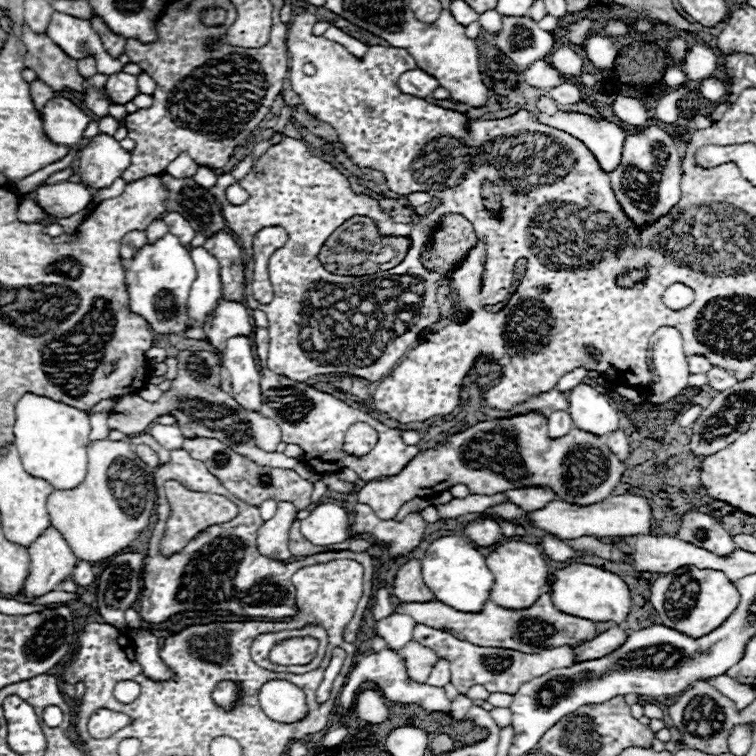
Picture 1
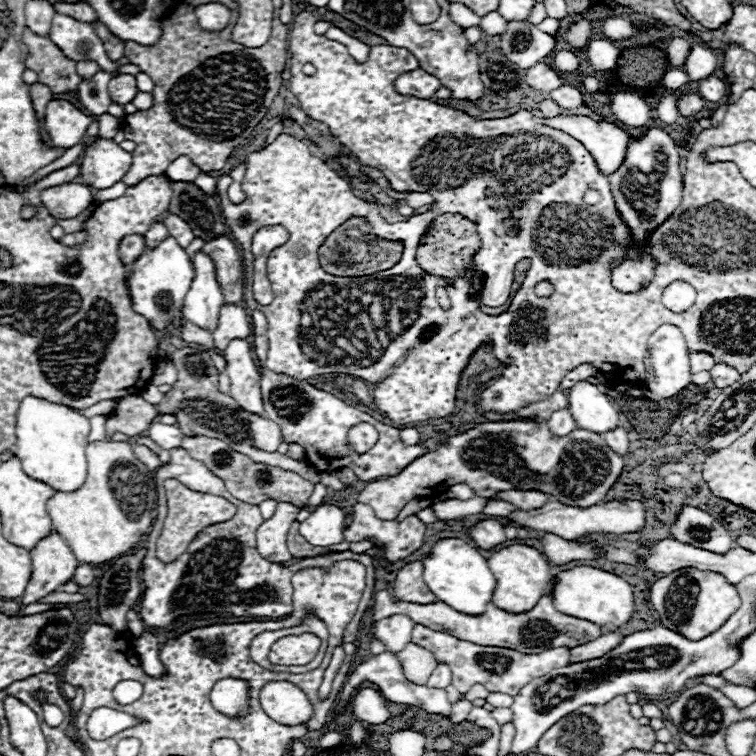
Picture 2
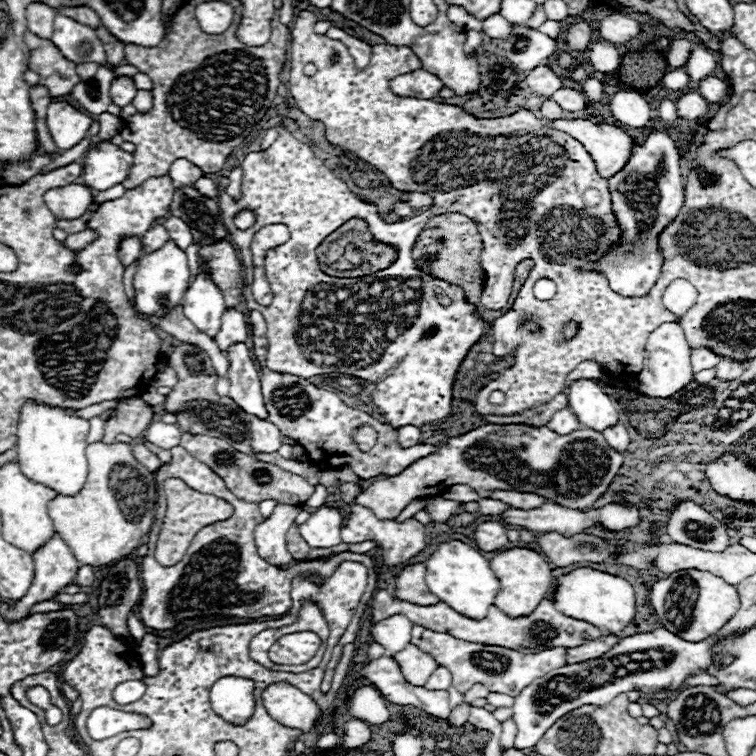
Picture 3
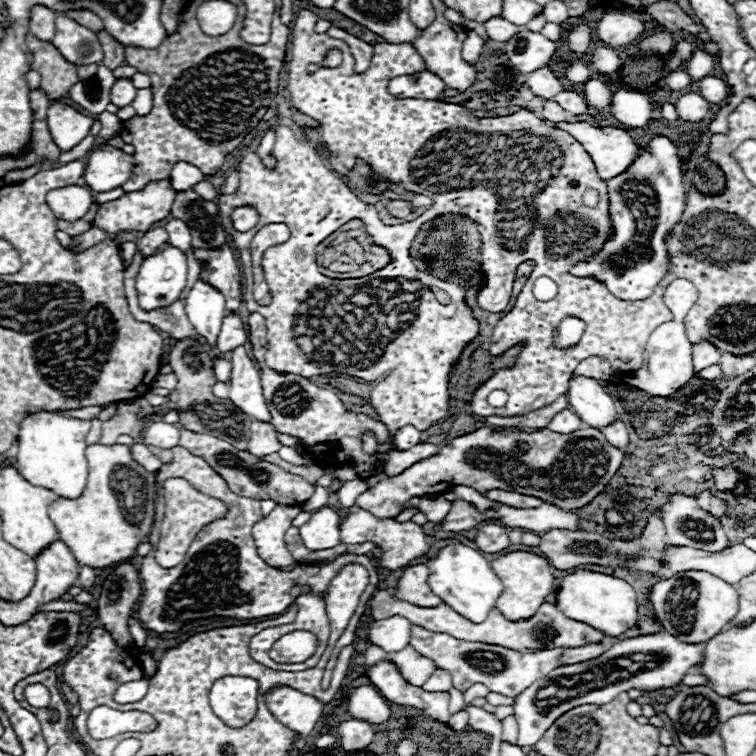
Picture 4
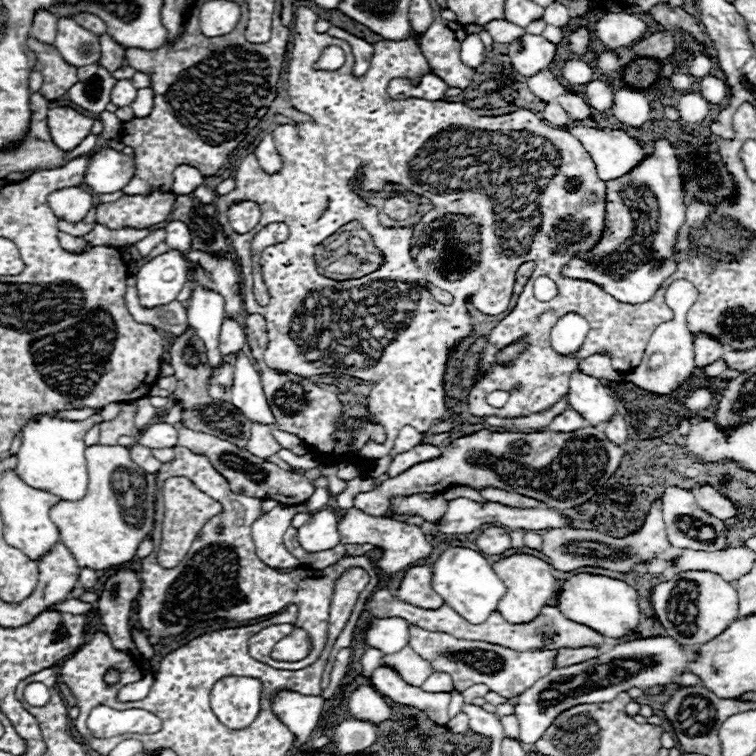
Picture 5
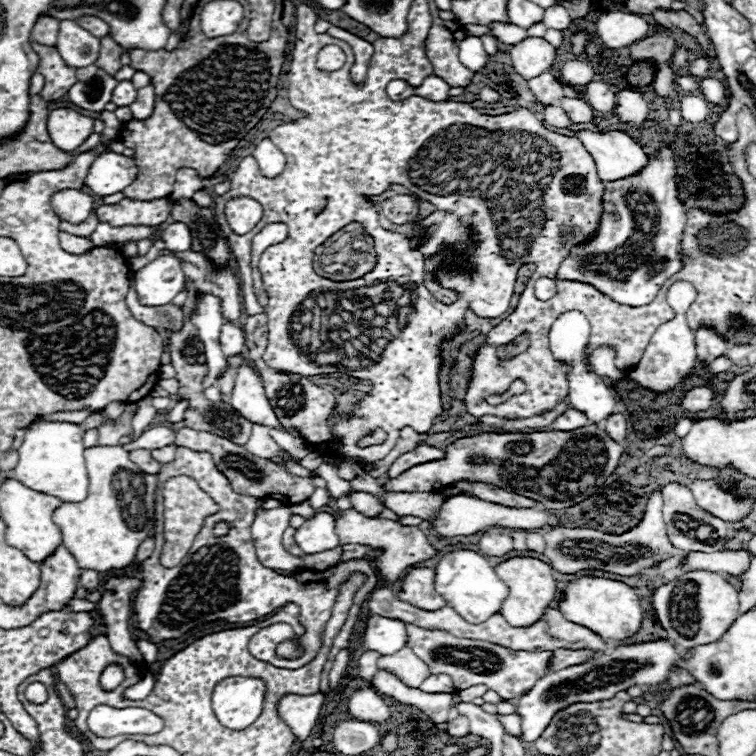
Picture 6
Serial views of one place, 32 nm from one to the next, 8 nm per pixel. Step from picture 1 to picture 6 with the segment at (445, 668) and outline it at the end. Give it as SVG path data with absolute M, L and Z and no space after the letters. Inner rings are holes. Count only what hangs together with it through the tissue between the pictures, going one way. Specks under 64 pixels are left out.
M432 674L432 676L428 676L424 680L424 684L420 686L420 690L424 690L424 692L454 692L454 686L452 686L450 676Z

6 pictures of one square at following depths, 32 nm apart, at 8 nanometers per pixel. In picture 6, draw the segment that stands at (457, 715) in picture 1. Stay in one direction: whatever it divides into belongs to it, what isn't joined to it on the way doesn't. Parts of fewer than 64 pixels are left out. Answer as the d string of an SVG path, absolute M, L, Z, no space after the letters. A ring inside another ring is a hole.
M458 716L454 722L450 722L450 724L448 724L448 734L454 736L454 738L462 738L462 736L470 734L468 718L466 718L466 716Z

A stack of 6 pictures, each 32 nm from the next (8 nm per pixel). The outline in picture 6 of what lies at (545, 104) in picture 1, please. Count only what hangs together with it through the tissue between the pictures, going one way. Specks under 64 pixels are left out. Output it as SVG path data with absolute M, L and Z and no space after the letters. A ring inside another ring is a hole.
M546 106L544 108L544 122L550 128L556 128L558 132L566 132L572 126L570 118L566 116L566 112L562 108L558 108L558 106Z

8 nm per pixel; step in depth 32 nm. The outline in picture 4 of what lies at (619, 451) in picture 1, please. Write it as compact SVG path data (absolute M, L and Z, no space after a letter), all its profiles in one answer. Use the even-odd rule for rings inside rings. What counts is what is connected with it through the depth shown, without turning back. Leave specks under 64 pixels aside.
M620 418L614 420L612 424L608 424L606 428L602 428L602 432L604 432L604 436L606 436L606 440L610 444L620 446L622 450L626 448L626 444L628 444L628 430L626 430L626 426L624 426L624 422Z

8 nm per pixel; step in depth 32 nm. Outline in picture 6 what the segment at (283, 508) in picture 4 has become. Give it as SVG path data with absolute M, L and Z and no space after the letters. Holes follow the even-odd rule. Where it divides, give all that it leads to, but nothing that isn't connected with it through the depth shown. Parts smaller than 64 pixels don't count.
M262 504L256 508L256 516L252 522L252 538L256 546L256 556L266 568L296 572L304 570L304 560L286 552L282 546L282 534L288 528L292 512L282 506L274 510L264 510Z

